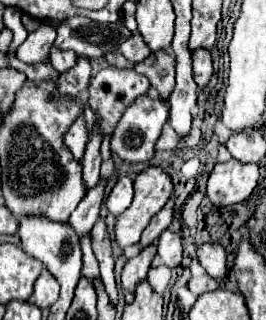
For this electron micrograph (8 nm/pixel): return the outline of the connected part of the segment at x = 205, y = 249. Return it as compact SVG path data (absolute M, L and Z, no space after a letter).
M218 242L202 244L198 248L198 260L212 278L220 280L226 276L226 250Z

